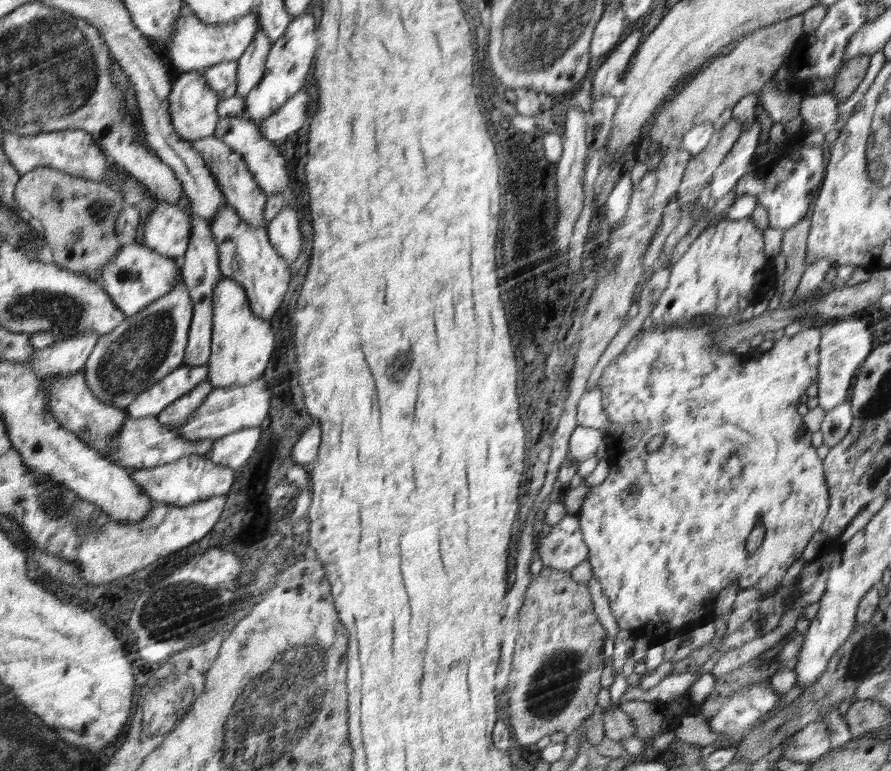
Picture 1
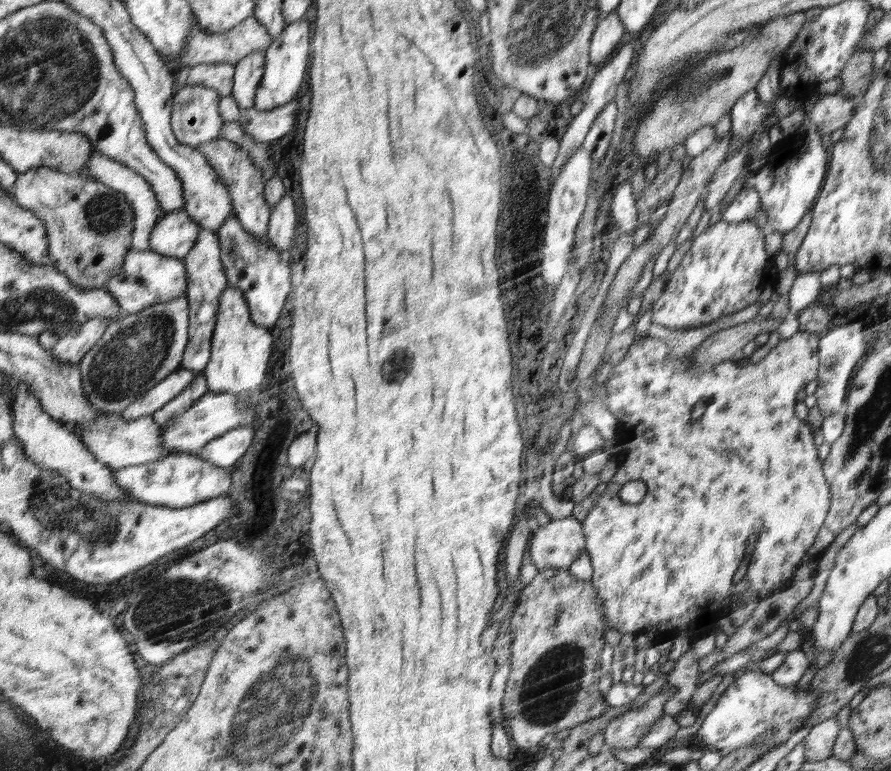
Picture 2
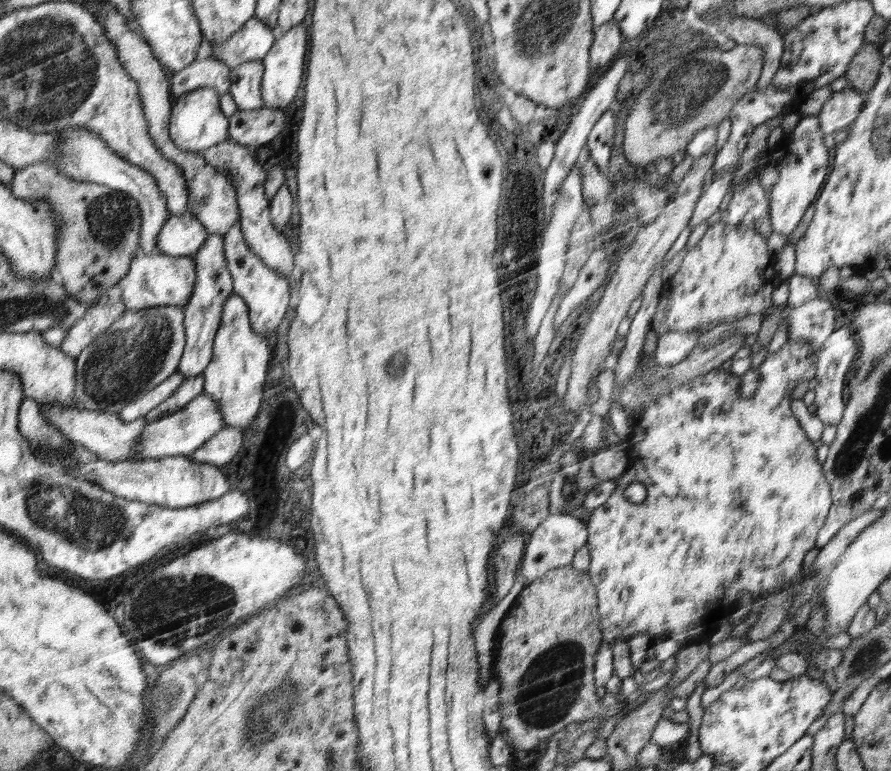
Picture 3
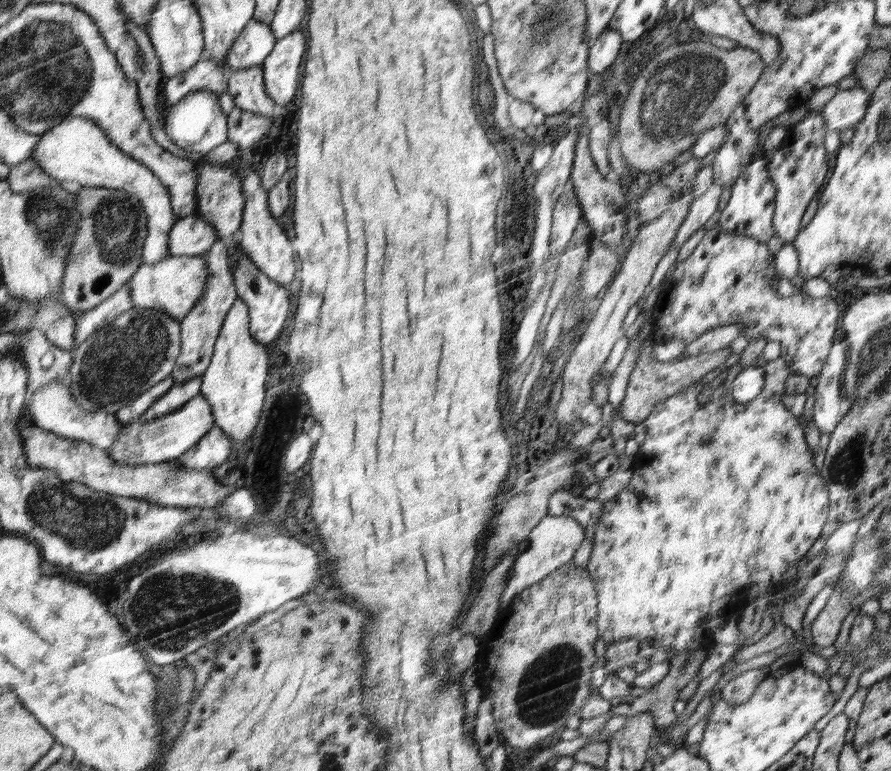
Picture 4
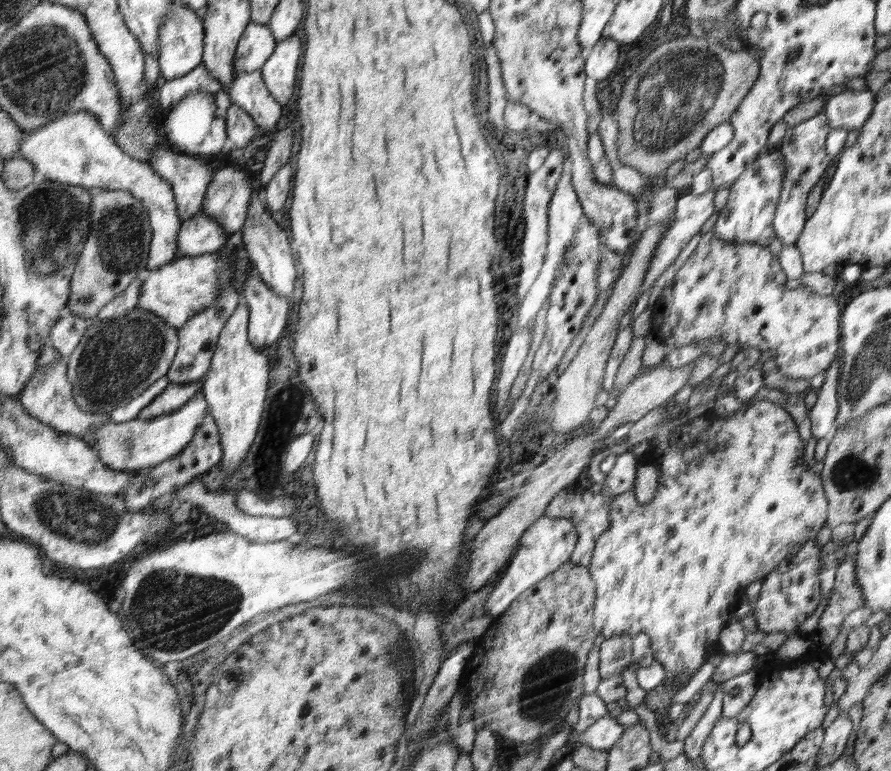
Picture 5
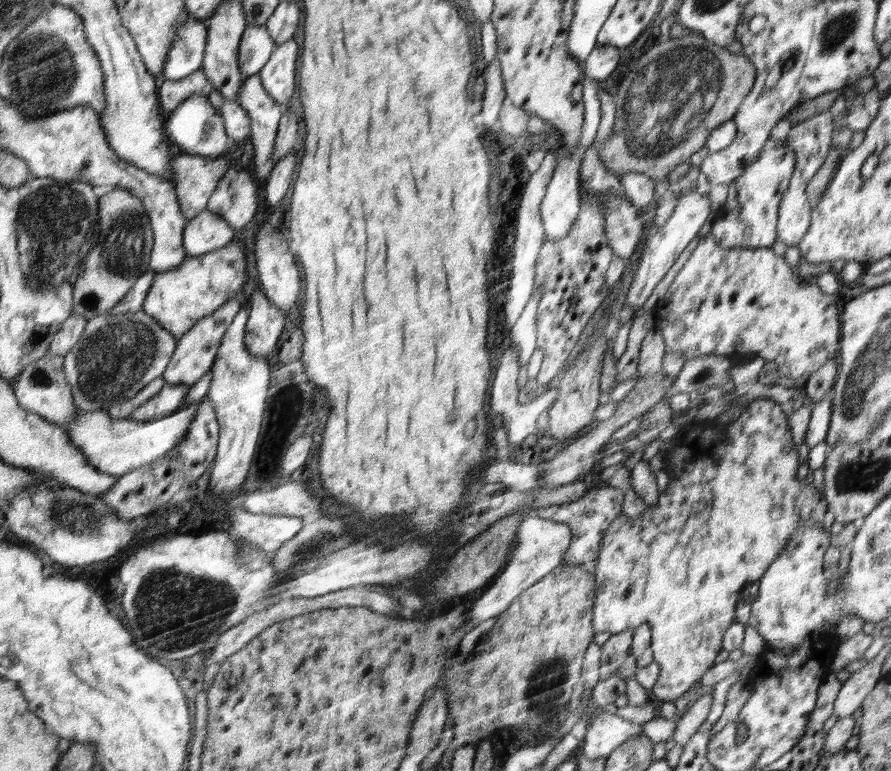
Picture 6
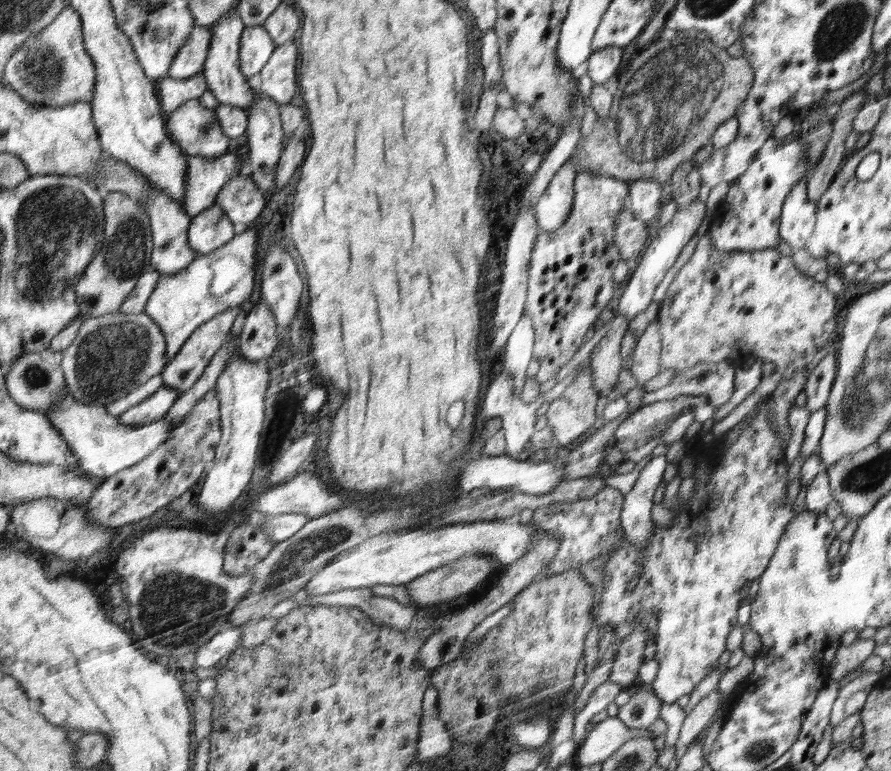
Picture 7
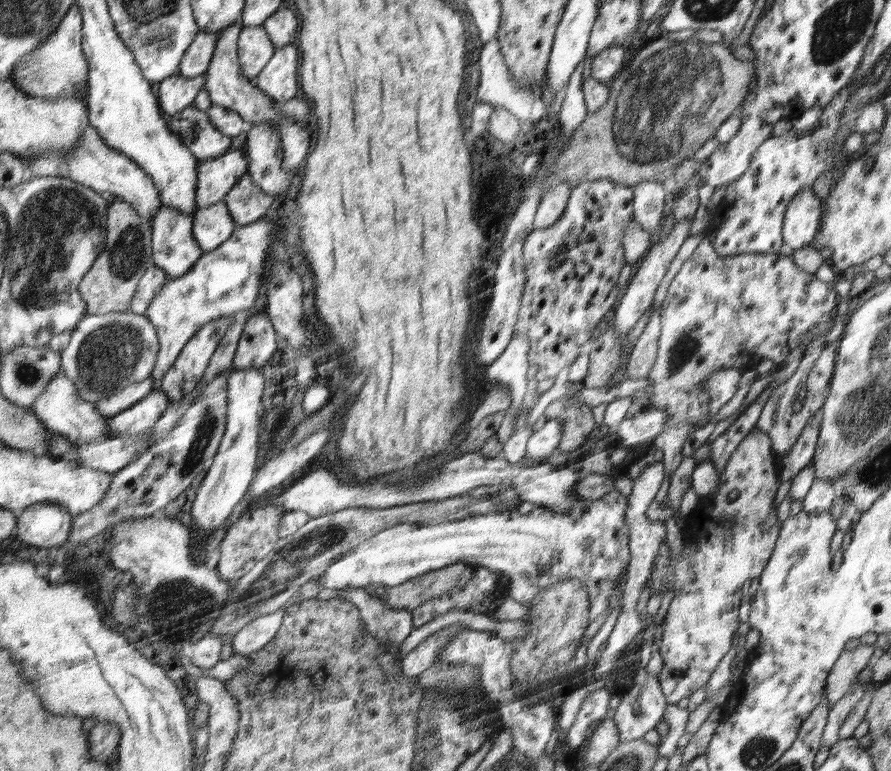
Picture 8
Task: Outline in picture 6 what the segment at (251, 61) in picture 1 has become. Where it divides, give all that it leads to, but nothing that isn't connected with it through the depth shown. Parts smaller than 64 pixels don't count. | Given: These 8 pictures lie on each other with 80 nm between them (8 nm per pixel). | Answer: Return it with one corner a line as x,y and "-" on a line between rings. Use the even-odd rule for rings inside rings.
256,74
254,77
248,77
243,80
242,87
237,94
238,104
244,107
251,118
251,136
253,148
254,148
254,176
258,177
260,182
267,182
270,173
273,170
274,162
270,160
273,155
276,135
279,129
279,120
284,112
284,105
276,102
268,93
266,93
265,87
262,87
260,76

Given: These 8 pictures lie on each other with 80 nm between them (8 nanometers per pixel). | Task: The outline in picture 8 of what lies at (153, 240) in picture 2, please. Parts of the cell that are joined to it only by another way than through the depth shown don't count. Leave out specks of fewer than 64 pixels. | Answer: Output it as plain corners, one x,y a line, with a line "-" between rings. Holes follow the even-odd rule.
223,201
198,210
193,218
193,234
204,252
218,248
236,229

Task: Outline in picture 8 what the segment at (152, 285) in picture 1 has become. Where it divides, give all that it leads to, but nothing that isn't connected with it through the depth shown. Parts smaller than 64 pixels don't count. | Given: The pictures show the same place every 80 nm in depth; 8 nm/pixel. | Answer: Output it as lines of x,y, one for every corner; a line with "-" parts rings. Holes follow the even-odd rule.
260,218
250,225
241,226
235,229
228,240
225,240
218,248
210,252
204,252
203,256
195,262
195,266
188,270
183,276
168,277
166,283
162,285
162,290
155,294
150,306
146,309
145,315
150,319
152,326
158,331
159,354
155,362
154,372
151,374
153,388
158,390
163,384
164,375
171,369
182,352
184,345
209,322
216,321
217,318
231,316
238,310
246,310
254,304
258,298
260,286
262,286
262,266
268,258
268,248
276,240
278,234
278,224

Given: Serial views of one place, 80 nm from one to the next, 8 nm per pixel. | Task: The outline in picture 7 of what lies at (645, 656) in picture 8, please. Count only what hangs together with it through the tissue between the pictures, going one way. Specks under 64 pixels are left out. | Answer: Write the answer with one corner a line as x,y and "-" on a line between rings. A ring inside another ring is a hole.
639,684
638,690
630,695
626,704
620,706
617,717
628,728
647,728
660,716
663,702
651,684

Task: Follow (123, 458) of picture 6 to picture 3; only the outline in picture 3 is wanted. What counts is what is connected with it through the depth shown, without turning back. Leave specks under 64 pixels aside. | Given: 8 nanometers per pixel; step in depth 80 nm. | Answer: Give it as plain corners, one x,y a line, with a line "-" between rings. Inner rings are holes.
202,392
178,412
156,420
156,422
148,423
137,438
135,450
137,450
140,461
189,455
202,448
210,438
216,436
224,428
226,428
226,418
223,418
220,402

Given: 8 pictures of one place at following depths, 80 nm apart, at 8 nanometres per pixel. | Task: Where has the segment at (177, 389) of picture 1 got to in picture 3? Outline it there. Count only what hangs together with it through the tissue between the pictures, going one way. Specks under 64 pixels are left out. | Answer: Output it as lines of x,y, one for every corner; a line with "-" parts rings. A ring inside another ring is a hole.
176,371
174,374
171,374
166,381
163,381
162,384
155,386
148,393
144,393
135,398
134,401
130,404
126,404
125,407
120,410
119,417
124,422
132,422
137,418
143,417
145,414
148,414
150,410
156,408
159,404
162,404
164,400
170,398
176,389
182,382
184,382
185,376

